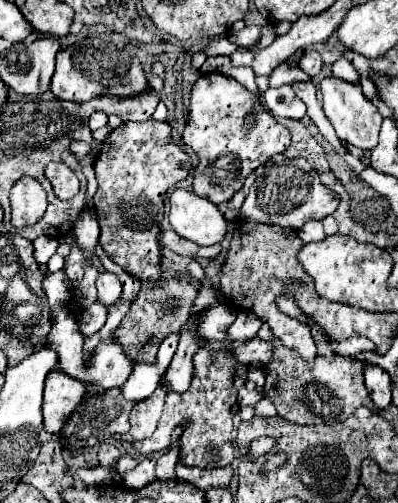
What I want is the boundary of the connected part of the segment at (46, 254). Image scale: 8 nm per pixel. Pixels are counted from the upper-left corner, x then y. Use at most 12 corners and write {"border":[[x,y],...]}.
{"border":[[51,237],[33,241],[35,259],[45,265],[57,251]]}

